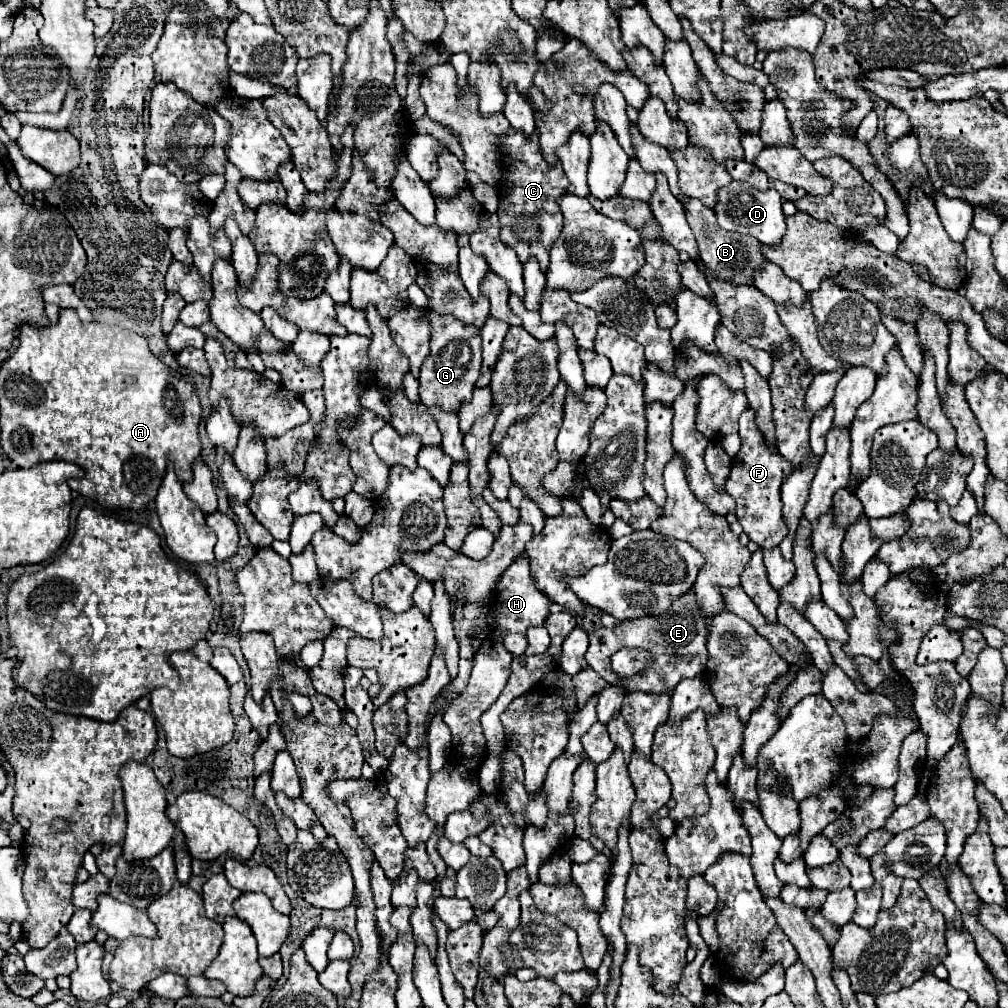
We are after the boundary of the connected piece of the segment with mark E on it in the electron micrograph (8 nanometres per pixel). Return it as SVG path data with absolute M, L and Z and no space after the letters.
M694 589L686 591L686 595L680 595L674 599L670 611L666 615L644 615L644 619L626 619L620 625L614 627L598 627L590 633L590 647L586 651L588 665L608 683L614 683L618 675L614 675L610 667L610 655L614 651L620 651L622 647L638 647L646 649L654 655L650 667L642 671L642 675L634 675L634 679L624 683L628 691L640 689L646 693L662 693L673 690L680 679L686 677L696 677L702 675L706 669L708 661L708 651L706 651L706 635L708 635L708 625L706 617L702 615L700 607L696 605L696 595Z

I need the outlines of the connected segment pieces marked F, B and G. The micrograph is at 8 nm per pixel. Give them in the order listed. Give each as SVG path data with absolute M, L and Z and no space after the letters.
M746 409L740 415L740 437L742 449L736 457L732 457L732 471L726 481L726 493L736 499L736 517L750 541L754 541L762 549L774 549L786 537L780 485L794 467L790 467L790 463L782 459L782 455L774 455L774 451L766 447L766 439L762 439L762 431L758 431L758 425L754 421L754 409Z
M688 199L686 203L682 203L686 219L694 231L694 237L698 241L698 249L700 249L700 259L704 261L704 265L718 277L732 281L732 283L744 283L744 285L752 285L752 273L756 267L760 267L766 259L760 253L760 243L758 239L752 239L750 235L742 235L736 231L724 231L718 223L716 223L716 215L710 207L698 203L698 199Z
M434 311L430 313L430 327L430 355L420 369L420 401L426 407L440 407L456 413L462 401L472 399L472 391L480 375L480 329L458 323L452 315L436 315Z

